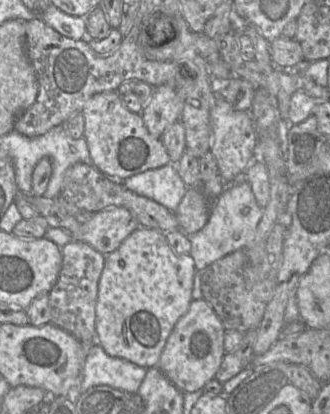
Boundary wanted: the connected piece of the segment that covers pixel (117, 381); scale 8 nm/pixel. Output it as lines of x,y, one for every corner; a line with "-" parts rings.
93,344
85,357
79,380
79,393
91,387
107,385
137,394
147,368
126,359
108,355
99,344

